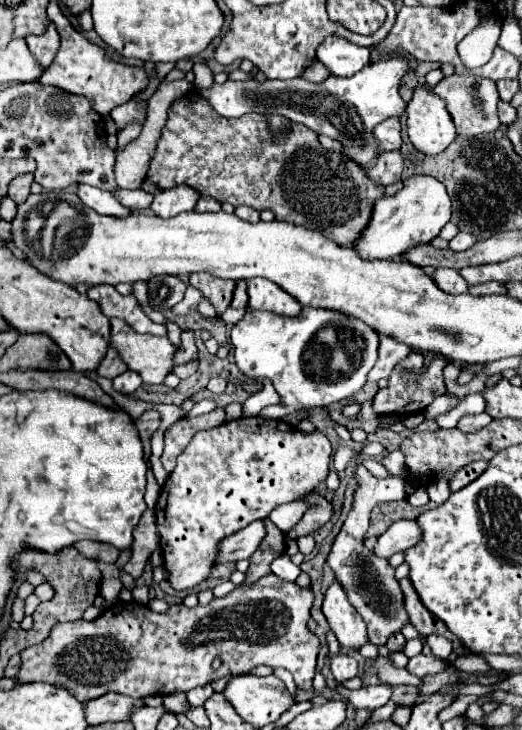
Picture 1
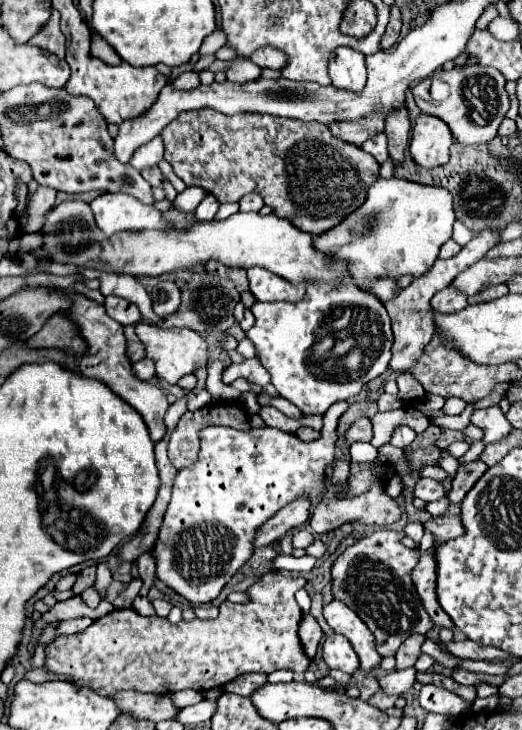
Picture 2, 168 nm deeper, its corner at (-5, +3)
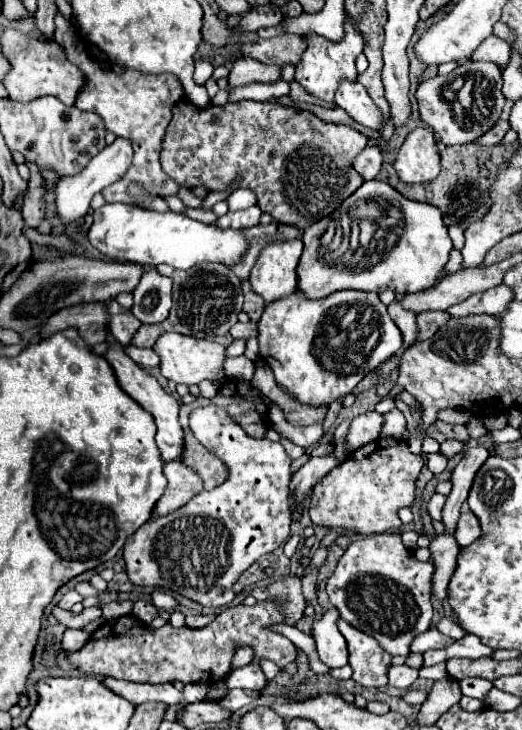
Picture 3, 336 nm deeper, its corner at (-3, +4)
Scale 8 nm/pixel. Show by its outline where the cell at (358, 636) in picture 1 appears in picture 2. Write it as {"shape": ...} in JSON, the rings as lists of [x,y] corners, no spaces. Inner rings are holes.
{"shape":[[[333,599],[329,605],[323,607],[323,615],[335,633],[341,633],[351,641],[363,669],[379,665],[381,657],[375,649],[375,637],[349,605],[343,605],[343,601]]]}

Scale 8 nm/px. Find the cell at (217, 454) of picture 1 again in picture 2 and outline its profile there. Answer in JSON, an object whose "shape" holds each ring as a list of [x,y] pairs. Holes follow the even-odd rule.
{"shape":[[[347,401],[331,405],[331,409],[325,413],[321,437],[313,441],[303,441],[293,433],[285,433],[267,425],[249,431],[217,425],[205,427],[201,431],[201,449],[195,465],[179,469],[173,481],[173,497],[165,511],[163,525],[153,549],[157,559],[157,577],[191,603],[213,601],[233,577],[233,573],[251,557],[251,541],[257,527],[283,509],[283,505],[289,505],[299,497],[319,497],[319,493],[323,493],[327,467],[335,461],[337,419],[347,411],[347,407]]]}

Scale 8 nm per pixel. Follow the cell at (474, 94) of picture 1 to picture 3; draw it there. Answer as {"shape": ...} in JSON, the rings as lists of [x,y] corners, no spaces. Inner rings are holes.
{"shape":[[[465,62],[447,76],[435,76],[419,84],[415,94],[419,104],[419,116],[445,146],[469,144],[483,136],[499,120],[505,104],[501,84],[501,70],[495,64]]]}

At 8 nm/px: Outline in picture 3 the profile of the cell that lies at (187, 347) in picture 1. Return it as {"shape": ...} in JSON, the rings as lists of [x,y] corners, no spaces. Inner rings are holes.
{"shape":[[[167,462],[165,476],[169,480],[169,486],[165,490],[165,496],[157,502],[153,516],[171,514],[173,510],[181,508],[181,504],[187,504],[193,496],[197,496],[203,490],[201,478],[193,472],[193,468],[185,466],[183,462]]]}

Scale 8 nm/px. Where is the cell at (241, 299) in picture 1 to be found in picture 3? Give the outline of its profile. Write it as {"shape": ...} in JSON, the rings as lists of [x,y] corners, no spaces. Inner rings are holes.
{"shape":[[[243,280],[241,288],[243,288],[243,296],[245,296],[243,310],[249,314],[249,318],[251,318],[253,322],[259,322],[261,312],[263,312],[263,308],[265,308],[265,302],[261,300],[261,296],[259,296],[257,292],[253,292],[253,288],[251,288],[249,280]]]}

